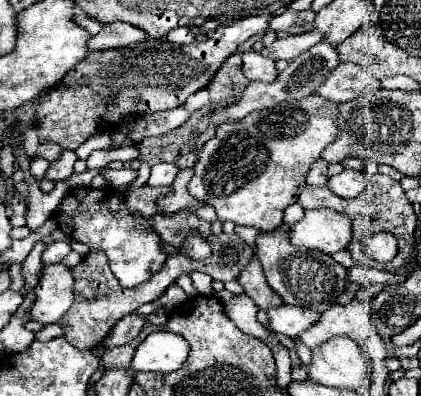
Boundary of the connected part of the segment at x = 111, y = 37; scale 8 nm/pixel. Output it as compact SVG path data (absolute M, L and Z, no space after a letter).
M113 22L113 24L105 24L101 32L89 40L89 50L107 50L127 44L133 46L143 40L147 40L147 34L141 28L135 28L125 22Z

